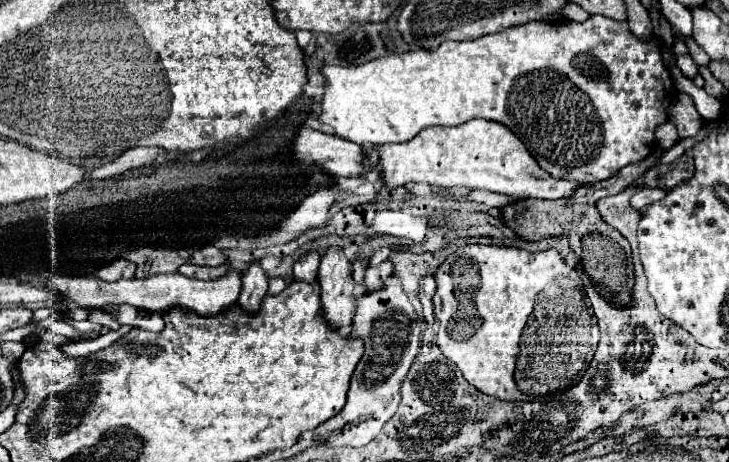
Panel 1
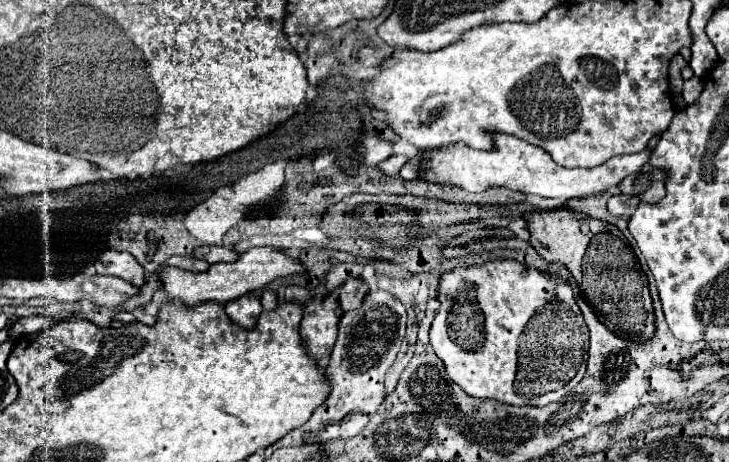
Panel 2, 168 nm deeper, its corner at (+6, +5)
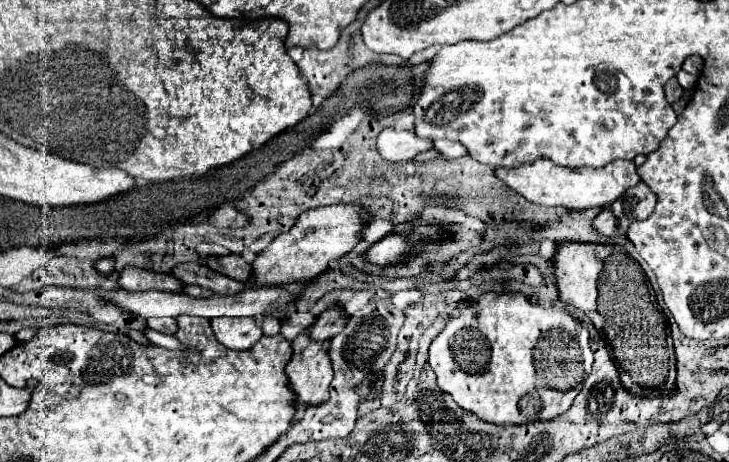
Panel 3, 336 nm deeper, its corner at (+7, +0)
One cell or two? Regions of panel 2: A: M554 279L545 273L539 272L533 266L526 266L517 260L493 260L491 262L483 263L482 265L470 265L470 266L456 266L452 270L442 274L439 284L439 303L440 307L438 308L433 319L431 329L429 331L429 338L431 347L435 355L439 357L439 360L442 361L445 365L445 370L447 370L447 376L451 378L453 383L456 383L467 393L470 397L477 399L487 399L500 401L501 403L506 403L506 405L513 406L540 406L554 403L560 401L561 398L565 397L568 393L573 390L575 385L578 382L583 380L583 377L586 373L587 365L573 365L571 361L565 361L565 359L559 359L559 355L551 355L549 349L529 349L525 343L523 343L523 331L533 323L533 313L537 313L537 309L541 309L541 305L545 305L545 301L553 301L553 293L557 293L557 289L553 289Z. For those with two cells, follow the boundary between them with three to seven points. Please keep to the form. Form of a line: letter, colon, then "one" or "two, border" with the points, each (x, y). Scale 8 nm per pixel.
A: one

